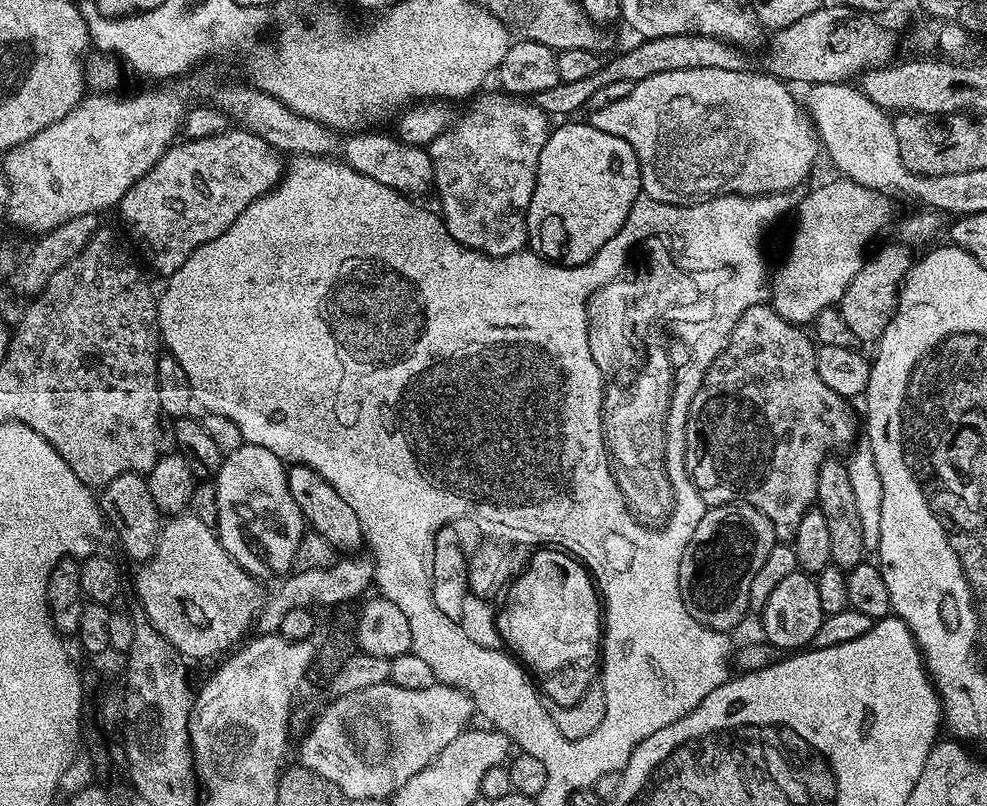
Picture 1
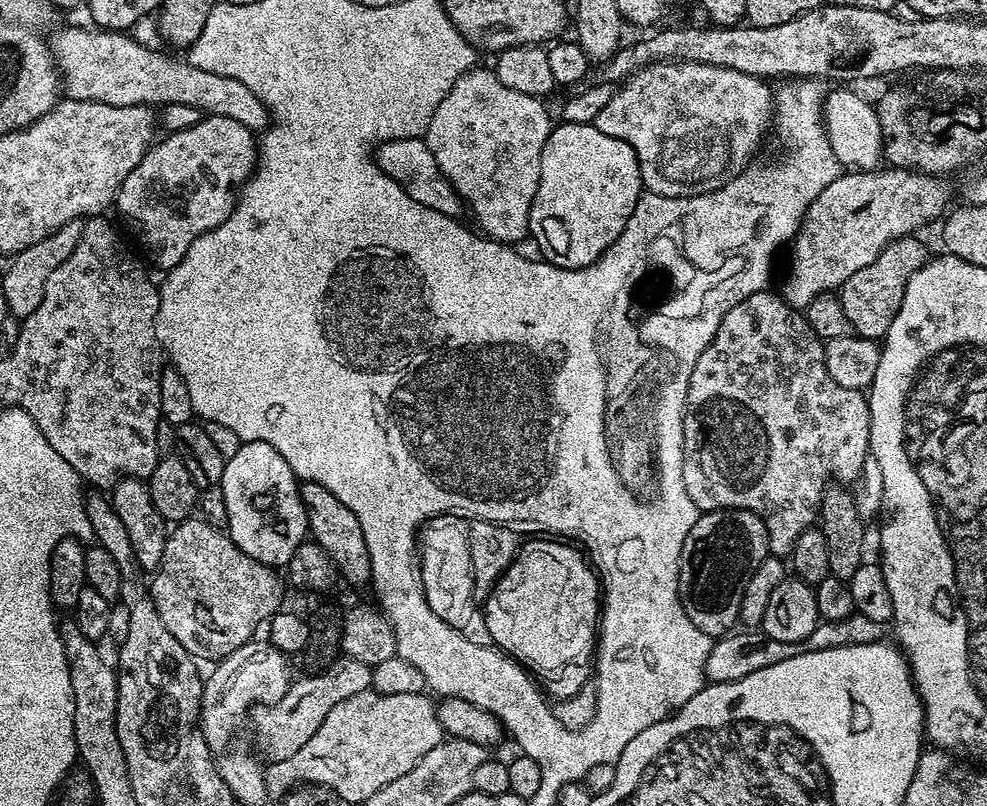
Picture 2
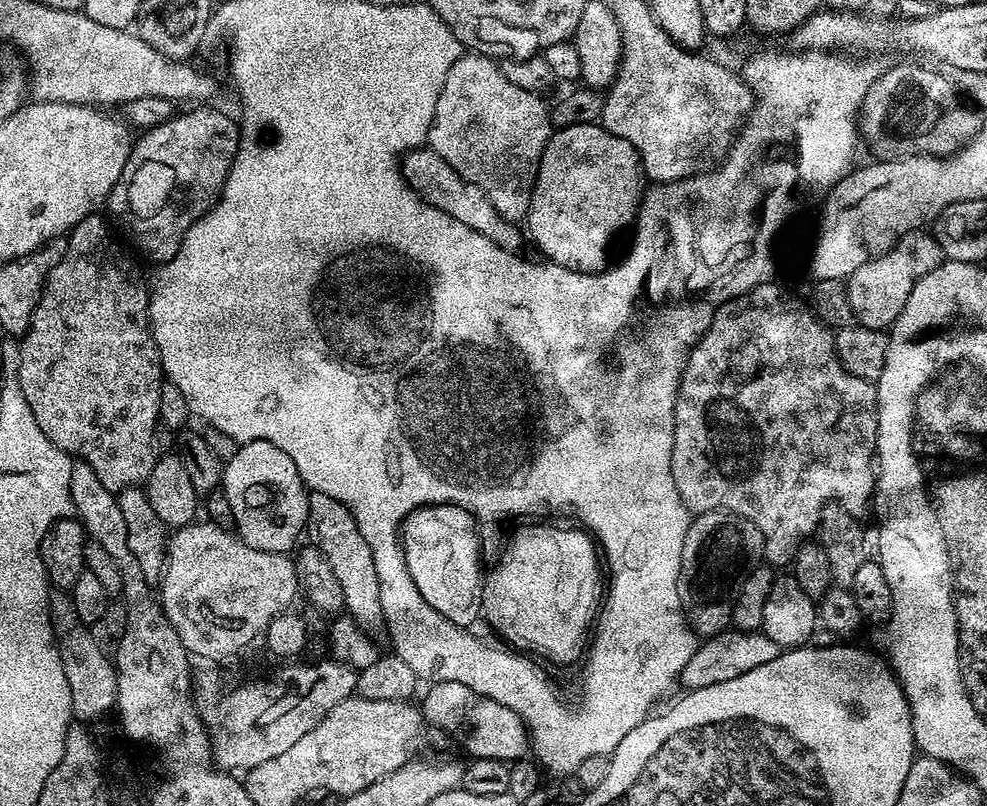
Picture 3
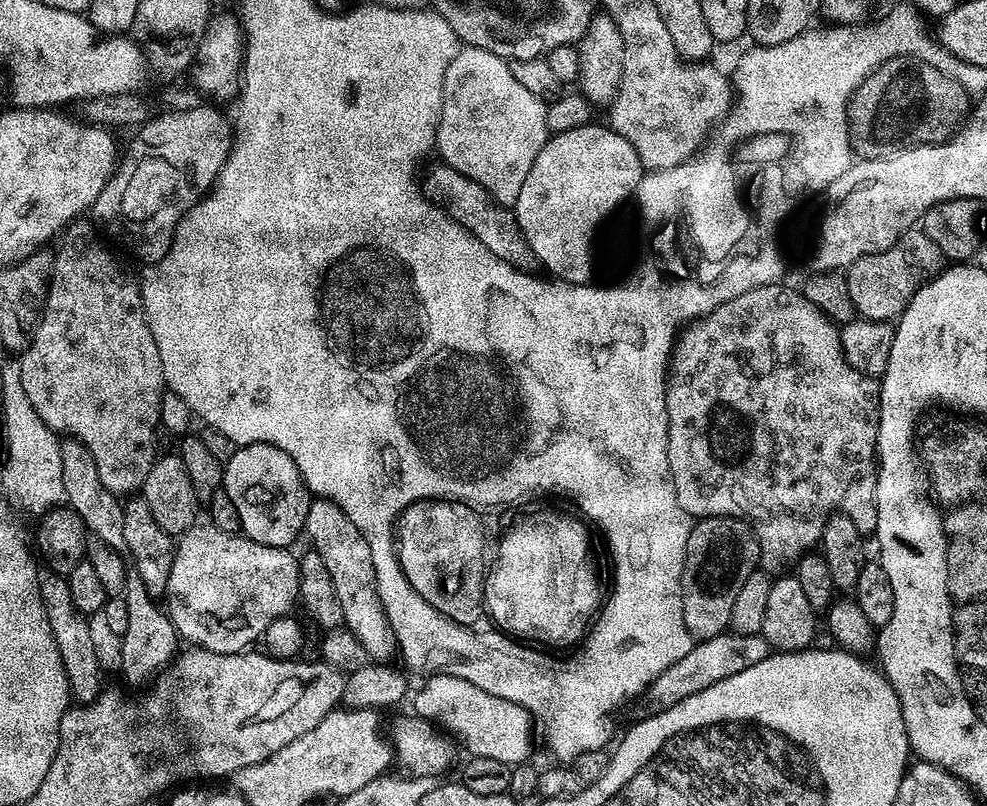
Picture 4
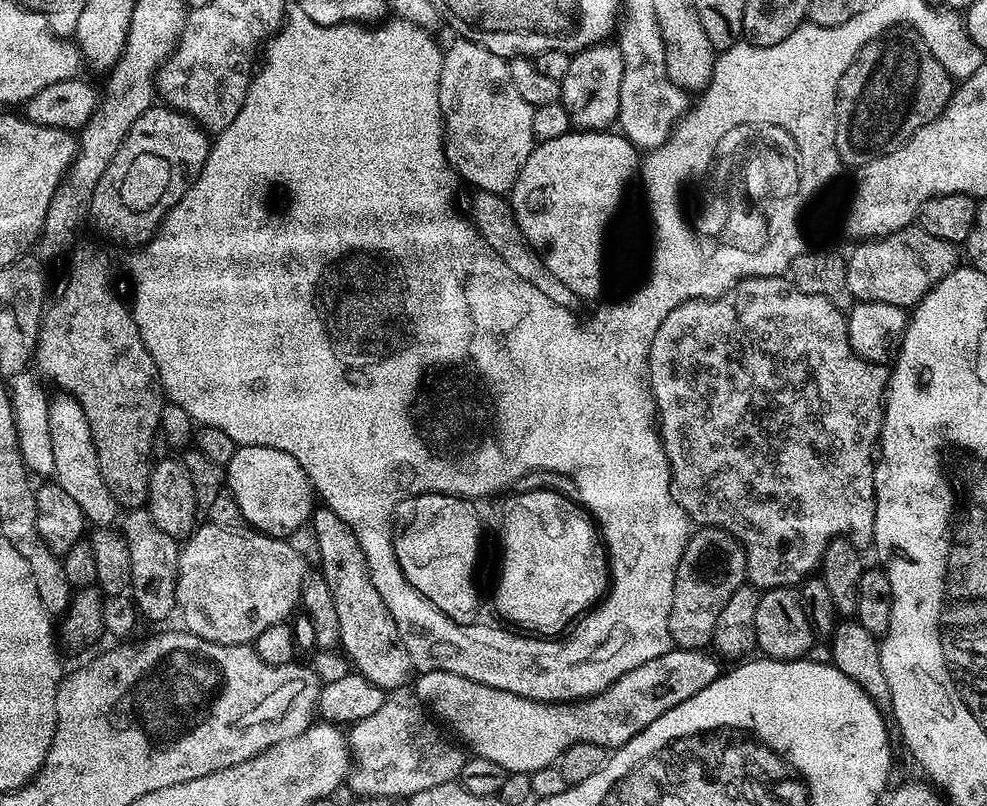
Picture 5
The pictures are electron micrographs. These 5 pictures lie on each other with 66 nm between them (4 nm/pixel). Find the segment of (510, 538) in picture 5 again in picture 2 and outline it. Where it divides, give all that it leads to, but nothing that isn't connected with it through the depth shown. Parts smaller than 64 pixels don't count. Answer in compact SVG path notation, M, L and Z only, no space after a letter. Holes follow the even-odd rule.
M560 538L536 539L540 540L519 549L482 604L492 644L532 674L536 666L552 668L594 654L597 633L588 632L576 640L576 624L584 628L588 620L597 619L602 612L602 584L585 553Z

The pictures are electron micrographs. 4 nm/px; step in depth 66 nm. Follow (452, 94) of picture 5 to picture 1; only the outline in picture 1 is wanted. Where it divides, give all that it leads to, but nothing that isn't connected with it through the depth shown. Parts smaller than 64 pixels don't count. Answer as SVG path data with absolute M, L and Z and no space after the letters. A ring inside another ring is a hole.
M484 90L475 98L467 101L468 109L464 113L457 115L452 120L451 125L444 132L438 134L431 144L427 145L427 151L432 159L433 170L435 172L434 188L440 191L440 208L442 219L448 227L448 233L454 237L460 244L472 248L476 252L484 252L488 256L509 256L515 252L525 251L528 239L528 207L534 198L534 186L536 185L536 175L538 174L538 158L542 154L542 146L546 146L548 134L550 131L550 118L542 110L538 110L538 106L534 106L527 99L508 95L503 90L495 90L496 92L488 92Z

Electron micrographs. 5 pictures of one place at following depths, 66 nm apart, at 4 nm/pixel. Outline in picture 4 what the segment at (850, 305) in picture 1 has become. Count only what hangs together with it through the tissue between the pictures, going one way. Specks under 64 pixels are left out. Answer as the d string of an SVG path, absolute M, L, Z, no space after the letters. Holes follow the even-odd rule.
M919 227L904 232L890 246L890 250L882 250L878 254L870 254L858 258L852 267L847 269L848 293L850 302L856 307L856 316L866 320L895 321L904 313L912 300L912 295L946 267L946 257L930 238Z

